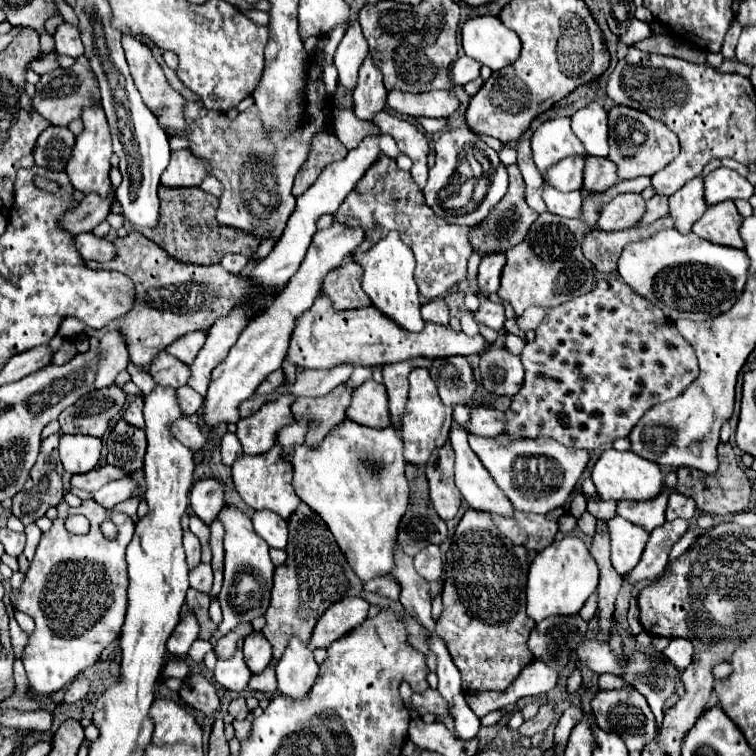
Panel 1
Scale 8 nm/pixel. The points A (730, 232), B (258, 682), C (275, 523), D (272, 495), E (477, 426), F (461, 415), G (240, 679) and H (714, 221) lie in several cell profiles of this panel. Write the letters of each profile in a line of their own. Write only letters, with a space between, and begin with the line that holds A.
A H
B
C
D
E
F
G

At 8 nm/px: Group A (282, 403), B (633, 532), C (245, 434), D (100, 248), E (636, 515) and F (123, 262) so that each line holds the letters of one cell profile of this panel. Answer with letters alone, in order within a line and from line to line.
A C
B
D
E
F

